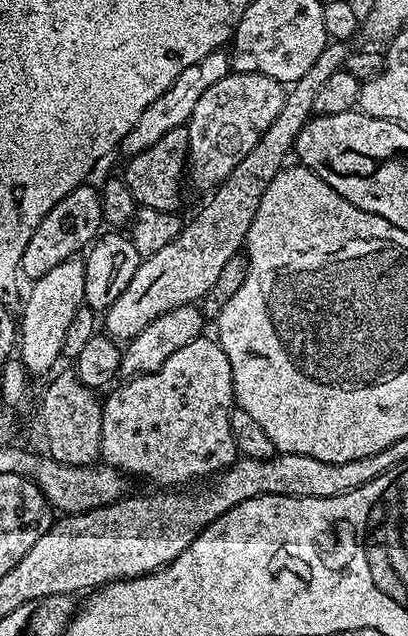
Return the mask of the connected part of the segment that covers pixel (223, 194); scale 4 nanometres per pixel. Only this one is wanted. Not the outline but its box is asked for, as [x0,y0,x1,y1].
[104,41,348,344]

